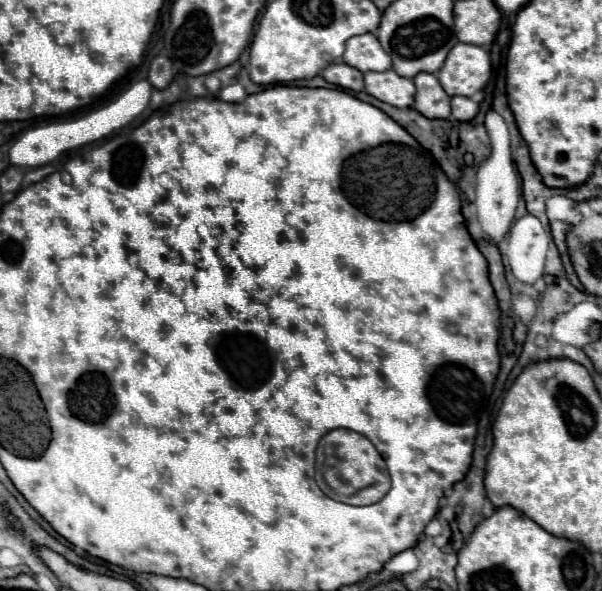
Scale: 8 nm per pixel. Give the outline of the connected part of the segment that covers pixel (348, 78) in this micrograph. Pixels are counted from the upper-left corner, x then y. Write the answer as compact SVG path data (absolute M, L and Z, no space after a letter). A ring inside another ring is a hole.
M335 62L335 64L329 64L325 70L323 70L323 78L339 88L345 88L345 90L353 90L353 92L359 92L363 90L363 72L359 72L357 68L345 64L345 62Z

